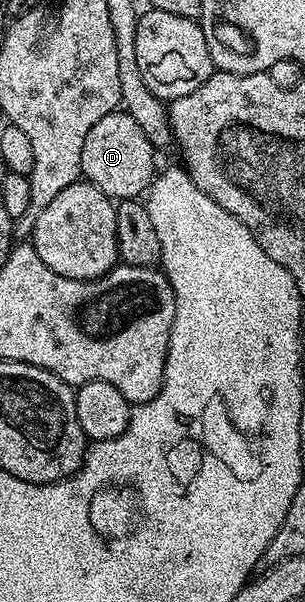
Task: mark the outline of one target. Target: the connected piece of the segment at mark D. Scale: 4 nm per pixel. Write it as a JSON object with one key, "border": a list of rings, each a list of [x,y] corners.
{"border":[[[115,111],[104,115],[104,119],[100,119],[92,131],[88,131],[88,139],[84,139],[84,151],[80,151],[82,177],[108,198],[118,201],[138,199],[149,190],[156,176],[154,156],[154,144],[148,135],[144,135],[140,123],[136,123],[136,119],[124,111]]]}

